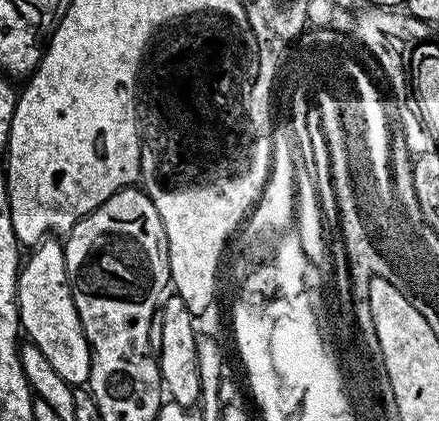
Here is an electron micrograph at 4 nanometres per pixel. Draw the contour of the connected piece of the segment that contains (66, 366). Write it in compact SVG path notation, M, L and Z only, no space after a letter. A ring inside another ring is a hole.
M46 239L33 250L30 258L25 258L18 275L18 319L29 340L48 358L48 363L56 367L56 375L71 387L85 386L90 380L90 344L82 329L80 315L76 311L74 296L70 290L70 280L66 270L66 251L58 239Z

